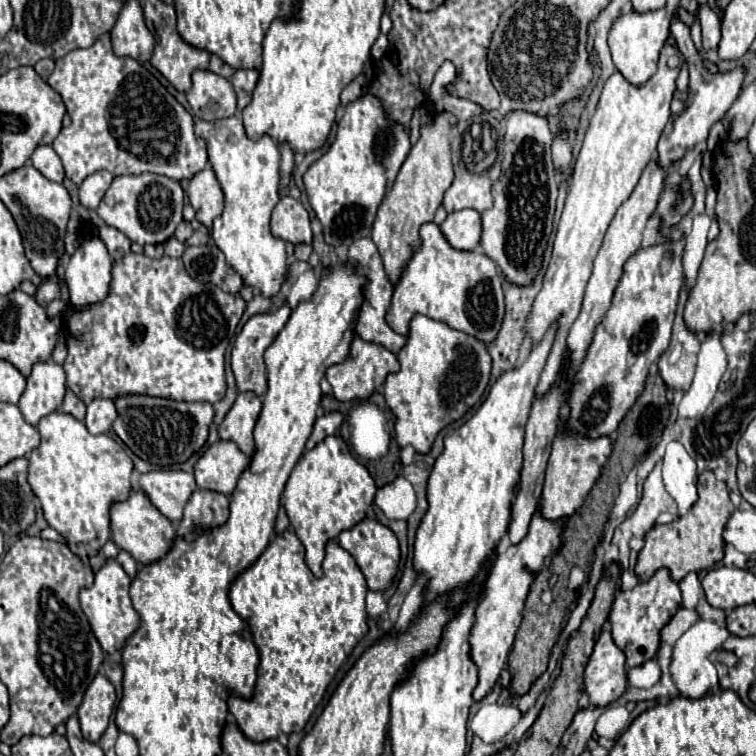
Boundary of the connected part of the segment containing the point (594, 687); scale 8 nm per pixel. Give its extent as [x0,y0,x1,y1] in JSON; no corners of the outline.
[584,630,628,708]

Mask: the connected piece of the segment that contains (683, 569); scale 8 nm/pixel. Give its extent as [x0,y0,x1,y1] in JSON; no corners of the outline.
[636,470,734,582]

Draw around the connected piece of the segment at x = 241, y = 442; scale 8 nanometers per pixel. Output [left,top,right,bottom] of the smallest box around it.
[220,394,262,458]

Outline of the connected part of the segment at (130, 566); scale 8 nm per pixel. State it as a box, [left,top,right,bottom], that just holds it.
[118,550,138,578]

